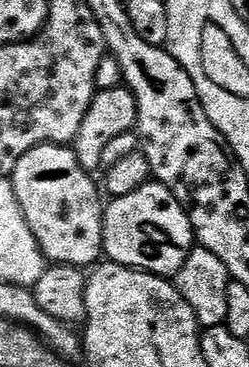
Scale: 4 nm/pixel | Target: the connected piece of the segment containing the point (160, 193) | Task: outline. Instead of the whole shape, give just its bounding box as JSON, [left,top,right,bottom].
[102,181,196,276]

